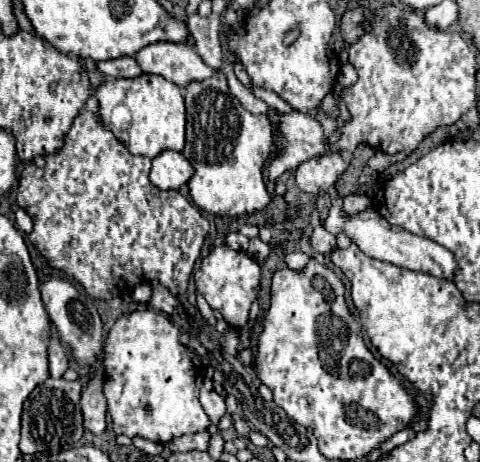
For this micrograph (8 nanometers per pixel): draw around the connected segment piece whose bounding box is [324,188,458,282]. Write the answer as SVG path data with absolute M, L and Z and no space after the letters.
M332 188L332 192L328 192L332 196L332 210L324 222L324 228L330 232L330 234L338 234L338 232L344 232L352 242L356 242L360 246L360 250L376 260L382 260L382 262L390 262L398 268L404 268L404 270L414 270L414 272L426 272L434 278L440 278L440 280L454 280L454 274L458 272L458 262L454 258L454 254L450 250L446 250L444 246L436 244L434 240L428 240L428 238L420 238L420 236L414 236L410 232L404 232L402 228L396 228L392 224L386 222L386 218L382 218L374 208L368 208L364 212L360 212L358 216L354 218L344 218L342 216L342 200L340 196L336 194L336 190Z

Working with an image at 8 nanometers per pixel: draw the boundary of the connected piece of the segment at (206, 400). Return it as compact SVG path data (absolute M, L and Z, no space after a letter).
M204 380L202 388L200 388L200 404L202 404L202 408L208 414L208 418L210 418L212 424L218 424L220 418L226 414L224 398L214 392L210 380Z

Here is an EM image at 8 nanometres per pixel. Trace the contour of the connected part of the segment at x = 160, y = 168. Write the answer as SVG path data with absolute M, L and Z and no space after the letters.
M166 150L152 160L150 180L160 190L178 190L194 176L192 164L182 156L182 152Z

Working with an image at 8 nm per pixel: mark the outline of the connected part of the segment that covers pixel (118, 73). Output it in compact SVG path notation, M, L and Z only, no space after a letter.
M130 56L116 58L116 60L106 60L106 62L98 62L96 66L98 66L98 72L104 78L136 78L136 76L142 74L140 66Z

